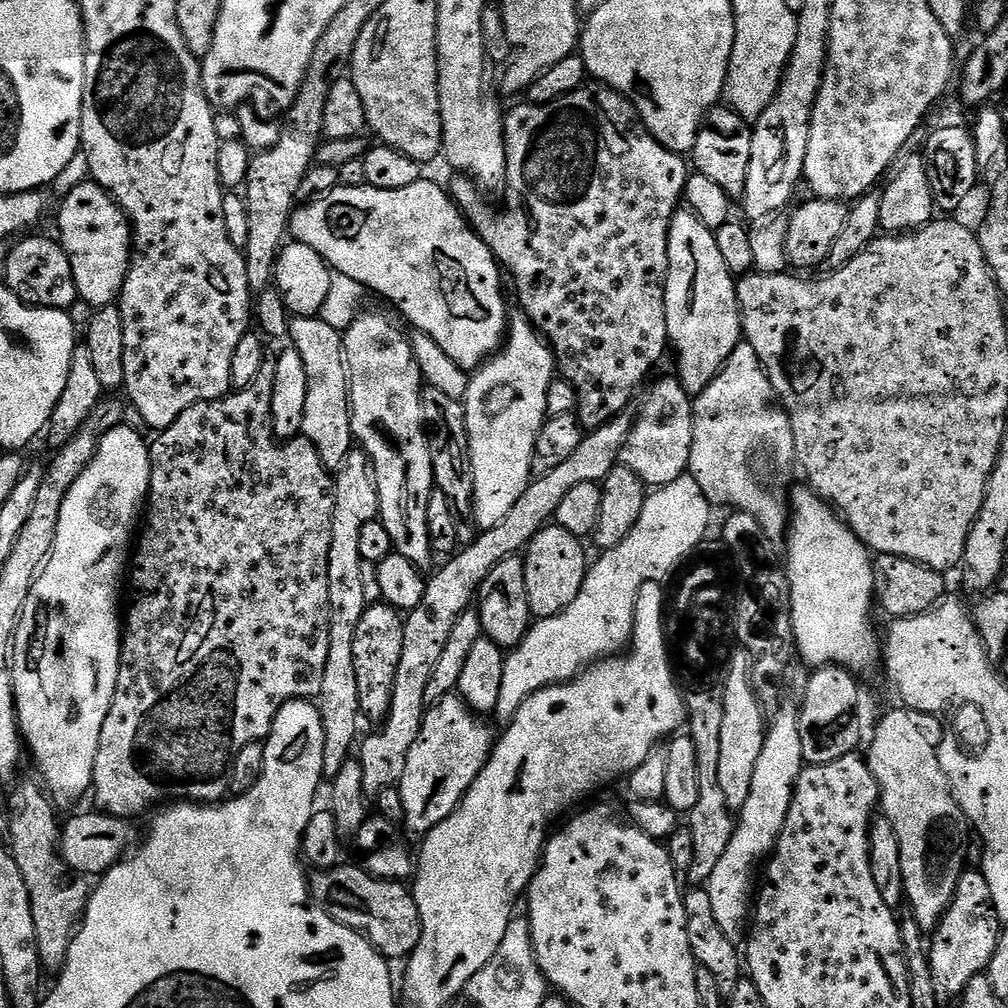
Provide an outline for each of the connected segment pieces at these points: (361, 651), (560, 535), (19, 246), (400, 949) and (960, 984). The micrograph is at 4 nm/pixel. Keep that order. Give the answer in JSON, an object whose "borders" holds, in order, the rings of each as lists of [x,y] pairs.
{"borders":[[[[383,602],[369,603],[364,608],[362,622],[354,633],[354,675],[358,678],[358,702],[365,721],[382,722],[388,717],[390,698],[394,694],[395,678],[398,674],[398,662],[402,659],[402,638],[404,637],[404,620],[401,613]]],[[[549,526],[534,534],[522,556],[526,574],[526,594],[533,617],[543,618],[558,614],[566,610],[566,606],[570,606],[574,598],[578,598],[584,574],[590,567],[590,560],[584,557],[584,548],[580,544],[583,544],[581,537],[570,534],[570,530],[559,526]]],[[[28,234],[23,238],[25,240],[17,239],[15,243],[16,245],[11,245],[8,248],[8,257],[6,258],[6,270],[2,274],[3,283],[8,285],[9,290],[13,292],[14,295],[18,297],[18,299],[23,300],[24,303],[32,305],[34,308],[63,308],[67,310],[70,306],[74,306],[74,302],[80,299],[80,295],[78,294],[78,286],[74,282],[74,270],[70,270],[70,258],[66,258],[66,250],[61,246],[59,239],[53,238],[52,240],[48,236],[32,236],[36,234]]],[[[341,862],[335,868],[313,871],[310,876],[311,895],[330,909],[339,924],[345,924],[359,936],[366,937],[392,962],[411,956],[422,938],[422,922],[415,895],[404,888],[407,887],[401,881],[371,876],[363,866],[356,865],[355,868],[347,862]]],[[[966,870],[960,876],[956,893],[944,917],[931,933],[928,944],[930,978],[934,978],[934,994],[938,994],[942,1002],[959,1001],[968,989],[970,978],[987,973],[1001,931],[1002,925],[994,910],[994,898],[990,898],[990,882],[986,882],[983,871]]]]}

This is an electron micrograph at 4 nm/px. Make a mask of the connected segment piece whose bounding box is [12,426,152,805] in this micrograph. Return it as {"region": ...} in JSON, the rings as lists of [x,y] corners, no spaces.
{"region":[[[121,426],[110,430],[102,438],[94,458],[82,470],[78,482],[70,486],[70,494],[66,494],[66,502],[62,502],[62,510],[58,514],[58,534],[54,538],[54,550],[50,554],[44,571],[34,582],[30,590],[30,598],[26,598],[26,606],[20,615],[20,625],[16,631],[16,641],[12,651],[12,665],[14,666],[14,698],[16,699],[16,716],[20,719],[20,734],[24,738],[27,755],[32,756],[36,768],[40,771],[39,779],[46,789],[49,797],[57,805],[72,804],[85,791],[92,786],[94,774],[94,758],[98,758],[98,742],[102,738],[102,722],[106,722],[106,714],[112,705],[114,690],[118,682],[120,669],[120,646],[122,643],[122,604],[120,608],[120,575],[125,575],[130,564],[130,549],[134,544],[134,533],[137,531],[136,519],[141,519],[146,508],[148,490],[152,486],[152,458],[150,444],[140,437],[137,429]]]}

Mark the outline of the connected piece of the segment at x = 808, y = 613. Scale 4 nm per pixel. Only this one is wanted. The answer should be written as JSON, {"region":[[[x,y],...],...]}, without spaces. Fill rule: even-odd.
{"region":[[[801,486],[792,492],[790,499],[790,519],[788,521],[788,530],[786,533],[786,545],[788,544],[788,580],[786,576],[786,588],[792,591],[792,609],[790,615],[792,618],[792,628],[796,632],[796,648],[800,651],[800,656],[806,663],[812,664],[813,669],[827,668],[829,666],[839,666],[848,669],[853,674],[861,674],[867,668],[872,668],[875,664],[879,665],[882,660],[882,640],[872,629],[872,608],[874,612],[874,597],[876,595],[876,569],[874,567],[874,556],[868,545],[864,544],[854,533],[843,519],[838,515],[837,509],[833,505],[824,503],[811,488]]]}

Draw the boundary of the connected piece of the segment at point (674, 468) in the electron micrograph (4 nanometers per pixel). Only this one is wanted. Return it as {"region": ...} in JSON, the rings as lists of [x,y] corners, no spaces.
{"region":[[[675,375],[664,376],[648,392],[644,405],[636,412],[636,421],[630,430],[630,438],[626,438],[626,446],[622,446],[620,463],[626,465],[645,486],[653,489],[666,486],[674,482],[674,478],[685,475],[690,462],[690,446],[694,442],[694,414],[692,413],[693,397],[680,385]]]}

